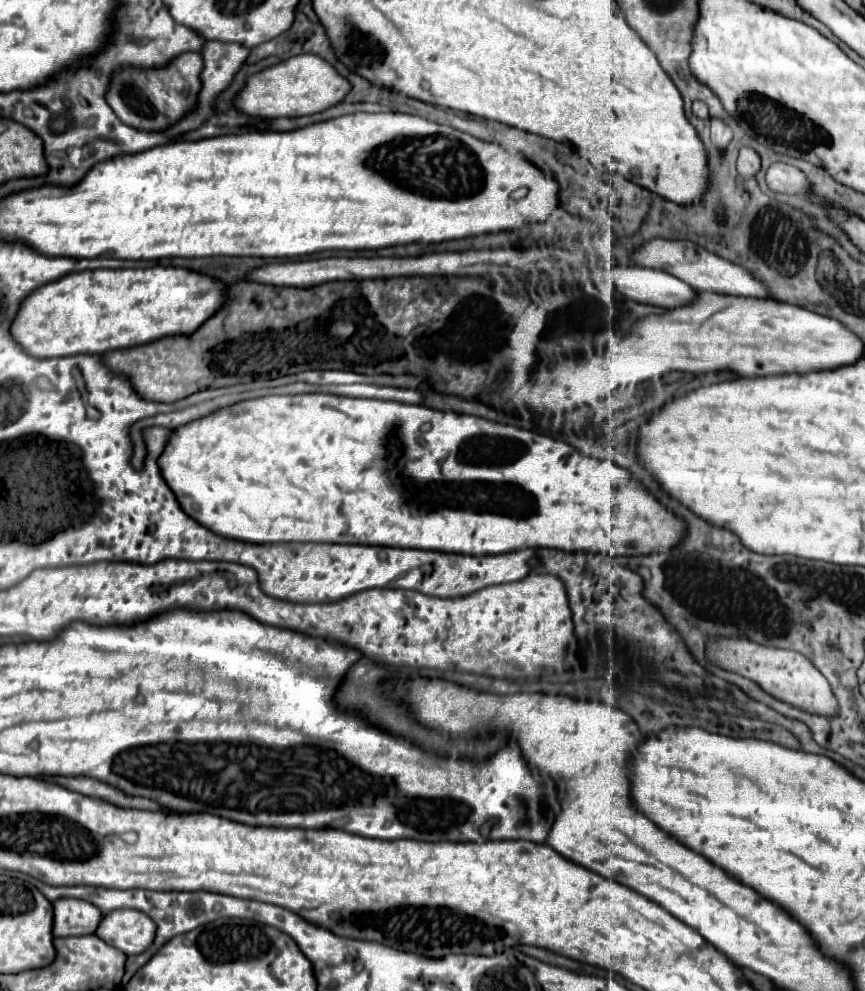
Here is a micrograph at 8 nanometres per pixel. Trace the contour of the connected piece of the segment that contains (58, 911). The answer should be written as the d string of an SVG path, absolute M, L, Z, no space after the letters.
M60 898L54 902L54 936L86 936L94 934L102 920L102 912L78 898Z

